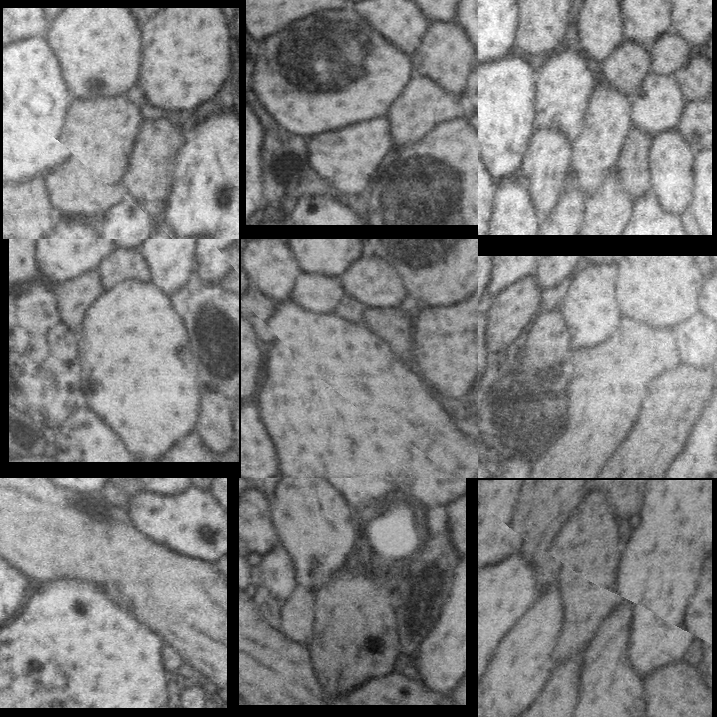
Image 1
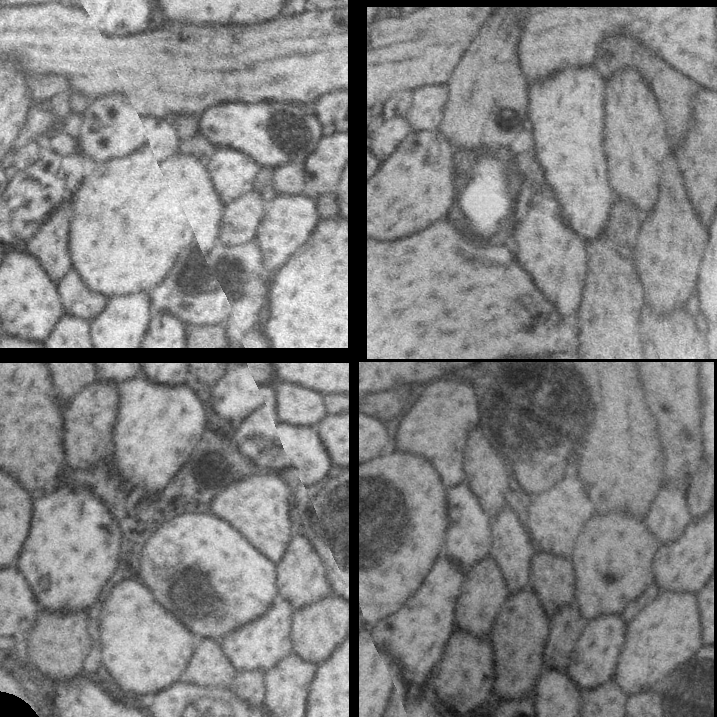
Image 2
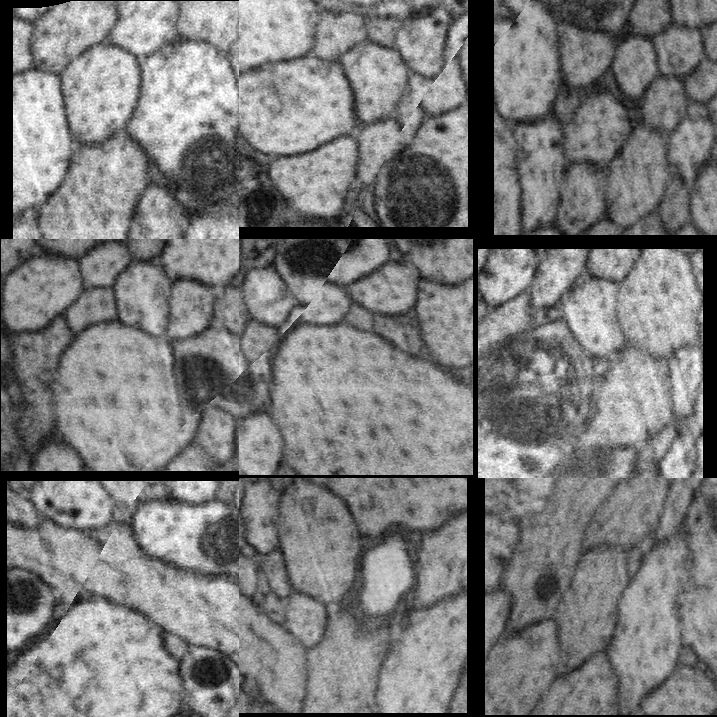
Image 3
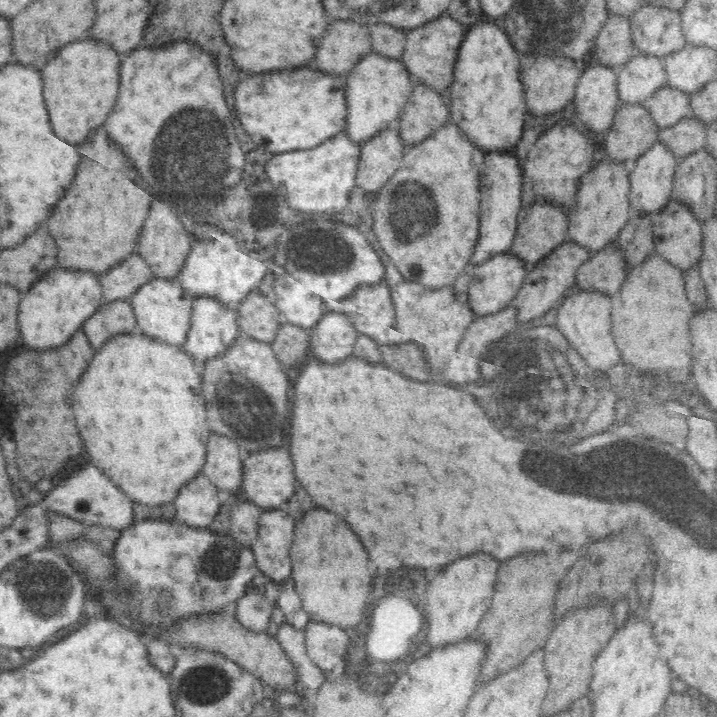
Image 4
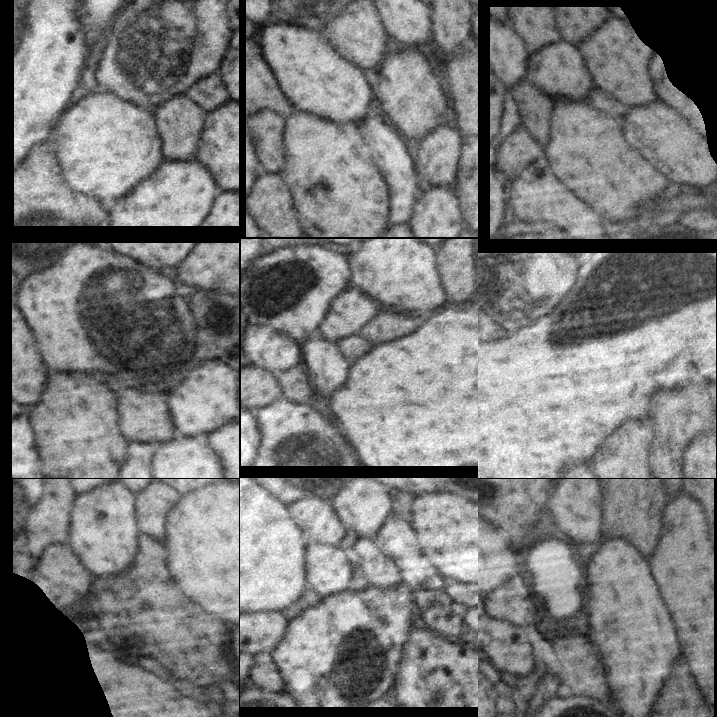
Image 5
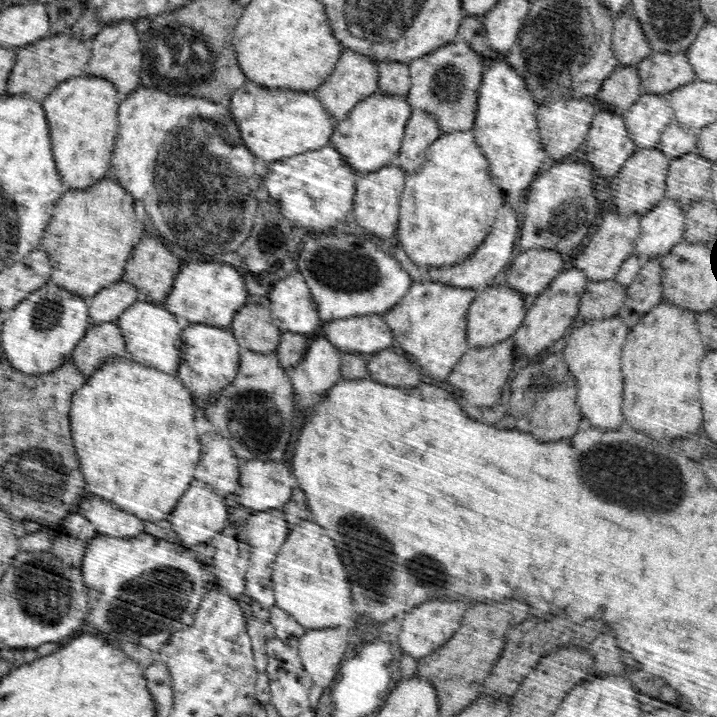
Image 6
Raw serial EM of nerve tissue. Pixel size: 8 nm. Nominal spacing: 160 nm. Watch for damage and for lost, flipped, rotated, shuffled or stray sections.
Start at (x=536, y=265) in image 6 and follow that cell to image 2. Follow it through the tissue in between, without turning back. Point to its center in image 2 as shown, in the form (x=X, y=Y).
(x=483, y=594)

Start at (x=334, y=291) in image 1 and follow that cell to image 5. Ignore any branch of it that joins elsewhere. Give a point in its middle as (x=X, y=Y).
(x=328, y=368)

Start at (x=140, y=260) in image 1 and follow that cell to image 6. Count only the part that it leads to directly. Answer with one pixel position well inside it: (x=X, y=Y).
(x=102, y=342)

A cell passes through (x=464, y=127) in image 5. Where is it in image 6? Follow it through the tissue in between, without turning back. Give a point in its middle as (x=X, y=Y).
(x=615, y=241)

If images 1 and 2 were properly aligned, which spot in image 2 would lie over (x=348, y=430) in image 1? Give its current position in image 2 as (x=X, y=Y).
(x=378, y=306)

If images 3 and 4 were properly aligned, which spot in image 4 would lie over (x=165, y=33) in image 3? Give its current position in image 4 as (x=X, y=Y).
(x=149, y=15)

